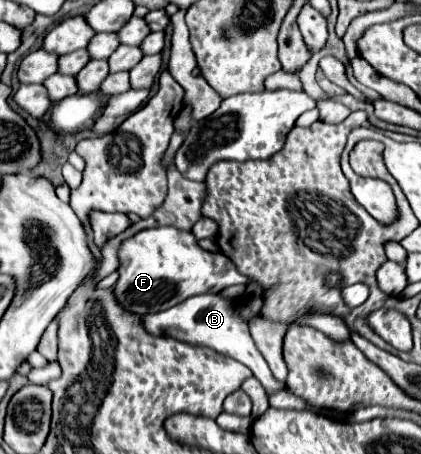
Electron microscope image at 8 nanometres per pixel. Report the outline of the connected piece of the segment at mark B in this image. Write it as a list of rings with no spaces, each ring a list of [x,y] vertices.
[[[204,293],[204,295],[196,295],[190,297],[188,301],[182,301],[180,305],[164,311],[164,313],[150,313],[144,317],[144,325],[152,335],[170,335],[176,337],[180,341],[186,343],[198,343],[198,345],[206,345],[226,357],[232,357],[240,363],[244,363],[254,377],[264,385],[266,391],[278,391],[284,389],[284,383],[276,381],[270,373],[270,367],[266,363],[266,359],[262,357],[262,353],[258,351],[250,329],[248,329],[248,321],[240,317],[240,313],[236,313],[236,305],[242,305],[248,297],[240,297],[240,301],[232,301],[232,299],[224,299],[222,293]]]

